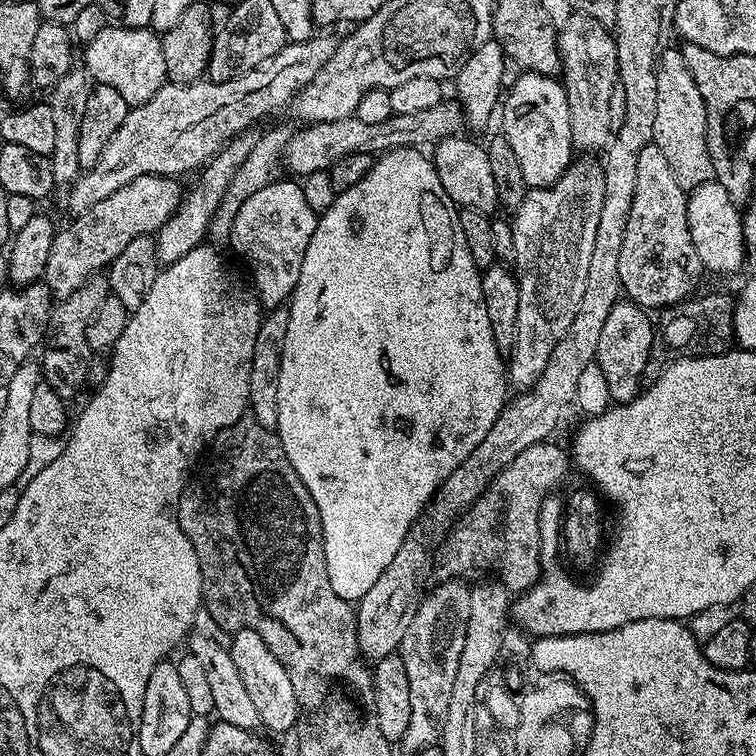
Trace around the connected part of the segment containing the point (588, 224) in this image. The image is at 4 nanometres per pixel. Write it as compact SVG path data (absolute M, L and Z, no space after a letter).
M580 158L568 168L549 188L529 188L522 206L511 217L514 234L514 271L518 282L518 330L514 330L514 346L506 360L506 375L511 387L527 390L534 387L542 370L554 354L554 346L562 342L574 314L578 314L578 302L586 290L586 274L594 251L594 238L598 234L598 218L604 201L604 169L595 159Z

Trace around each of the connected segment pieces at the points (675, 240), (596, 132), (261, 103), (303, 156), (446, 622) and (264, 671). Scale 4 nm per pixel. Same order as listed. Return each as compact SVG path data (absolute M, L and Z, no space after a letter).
M654 142L648 144L638 154L638 183L634 186L634 202L630 202L630 218L626 218L626 235L622 237L622 254L618 258L623 295L645 310L683 305L697 291L702 269L698 250L690 242L687 205L686 189L678 186L670 162L666 162Z
M577 14L569 16L568 21L562 25L558 33L561 66L563 68L562 83L570 106L572 147L579 151L581 149L584 151L581 153L584 154L596 154L607 148L614 136L614 130L610 126L610 94L614 94L614 86L618 83L616 38L605 25L600 24L594 18Z
M316 34L304 44L285 43L284 48L278 50L278 54L266 58L262 66L250 70L244 76L236 76L230 82L213 84L207 78L194 84L165 82L158 90L158 94L150 98L150 102L129 107L126 118L122 118L122 126L118 126L118 130L114 130L114 138L106 142L106 150L102 150L102 158L98 158L94 167L81 171L78 179L67 189L68 208L72 211L71 215L73 217L82 215L86 210L90 210L90 206L102 202L102 198L114 194L114 190L122 190L122 186L134 182L134 178L143 176L176 178L181 175L179 172L188 172L191 168L196 170L207 164L233 136L247 133L251 129L248 127L255 120L260 120L263 116L278 111L279 108L287 109L294 97L311 82L314 74L318 74L318 70L322 70L322 66L330 62L336 46L335 39L331 40L328 36Z
M452 98L441 99L438 106L429 106L426 110L418 110L415 114L393 114L386 118L384 122L373 123L362 122L355 116L347 116L334 122L318 122L317 124L308 122L294 134L289 135L288 144L284 147L283 163L288 164L288 168L293 177L303 178L315 172L328 172L338 162L338 158L346 158L346 154L355 152L370 152L373 154L383 154L391 152L394 148L419 148L423 149L424 144L435 146L447 136L455 136L465 127L464 111L459 103Z
M460 580L442 581L417 604L414 618L410 626L406 626L398 654L406 666L406 679L410 681L410 726L406 726L402 747L412 754L431 748L439 741L446 706L450 706L454 674L458 674L458 658L462 658L462 645L466 643L471 593L472 588Z
M243 628L231 633L230 651L234 658L239 677L242 678L243 685L246 686L247 693L250 694L251 701L254 702L255 709L258 710L258 718L264 728L268 727L272 732L291 733L296 727L296 719L300 717L298 710L298 697L294 695L294 686L290 683L290 674L286 674L286 666L274 658L274 650L262 642L254 630Z

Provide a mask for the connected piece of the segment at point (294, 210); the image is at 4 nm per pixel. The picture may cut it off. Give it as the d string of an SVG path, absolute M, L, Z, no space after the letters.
M292 178L280 179L273 179L271 184L258 190L258 194L250 194L250 198L242 202L238 214L234 214L234 226L227 241L252 271L251 287L268 310L281 307L298 286L302 258L306 246L310 246L318 219L318 213L310 210L302 195L299 183Z

